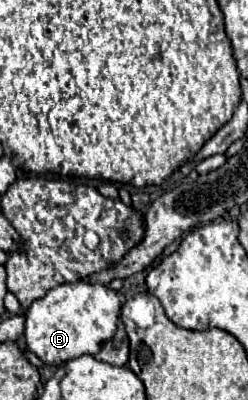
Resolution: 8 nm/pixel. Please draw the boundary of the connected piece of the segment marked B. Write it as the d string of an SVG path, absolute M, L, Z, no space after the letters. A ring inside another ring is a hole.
M76 280L52 288L46 296L34 300L26 312L26 346L46 364L64 364L84 354L96 354L102 348L102 342L108 342L114 336L120 322L120 308L120 292L98 282Z

